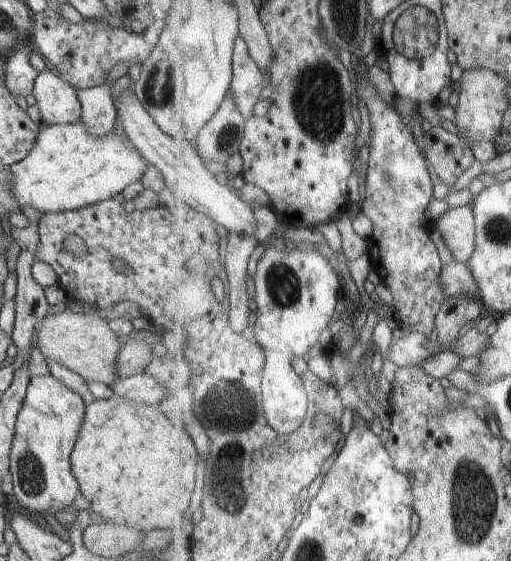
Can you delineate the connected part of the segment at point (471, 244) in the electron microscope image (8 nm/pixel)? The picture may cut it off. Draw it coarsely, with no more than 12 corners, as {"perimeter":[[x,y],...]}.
{"perimeter":[[472,204],[449,208],[433,228],[454,260],[467,263],[477,250]]}

